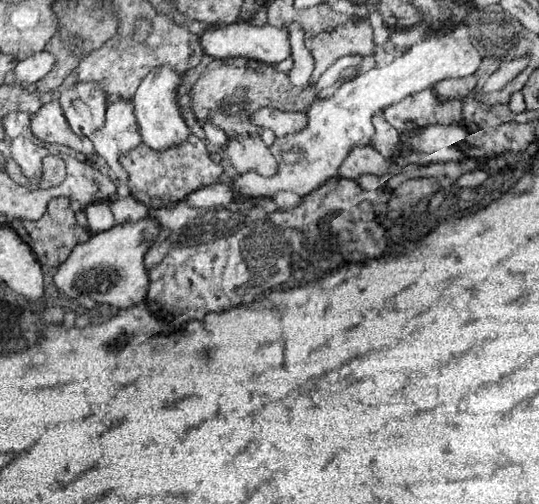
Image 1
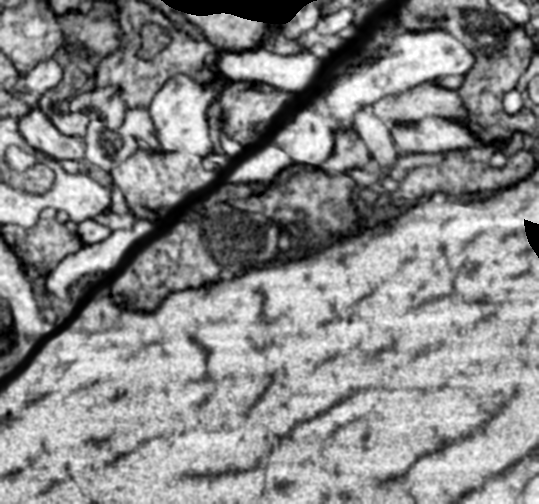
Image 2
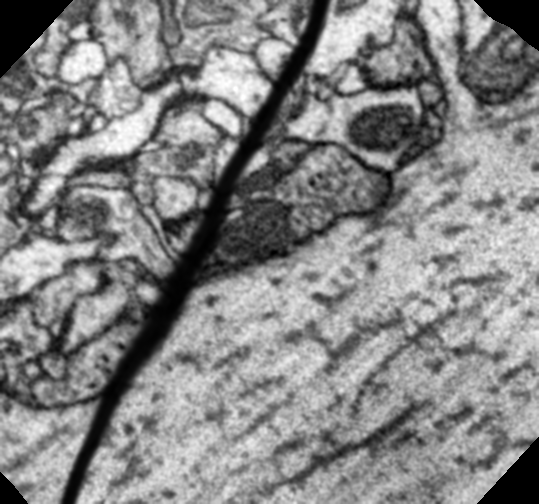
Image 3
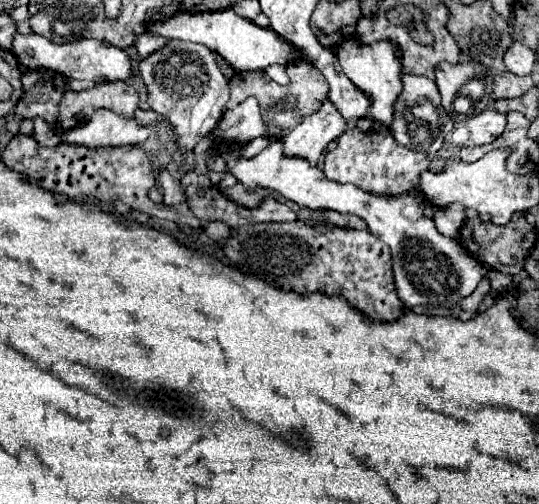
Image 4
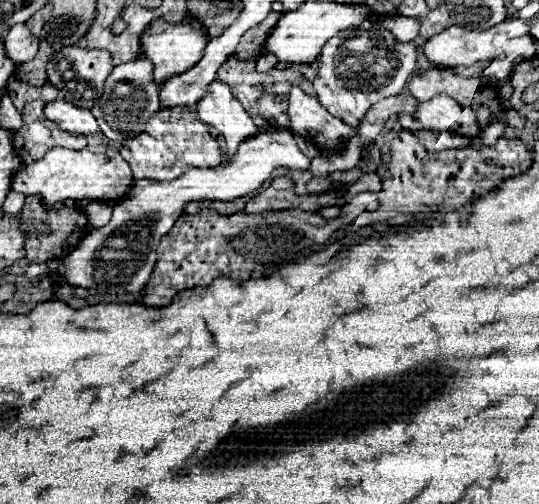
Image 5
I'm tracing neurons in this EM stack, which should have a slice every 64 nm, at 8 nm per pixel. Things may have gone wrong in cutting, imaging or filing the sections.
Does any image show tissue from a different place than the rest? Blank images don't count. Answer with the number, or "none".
none

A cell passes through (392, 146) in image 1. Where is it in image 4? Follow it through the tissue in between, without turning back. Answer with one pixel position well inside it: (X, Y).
(173, 194)

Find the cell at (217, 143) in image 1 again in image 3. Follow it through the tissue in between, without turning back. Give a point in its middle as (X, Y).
(218, 113)

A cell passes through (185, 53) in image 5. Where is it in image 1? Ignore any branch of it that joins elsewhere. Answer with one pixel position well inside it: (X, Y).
(155, 110)

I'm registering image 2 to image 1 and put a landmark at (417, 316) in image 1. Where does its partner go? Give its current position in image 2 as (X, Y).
(405, 300)

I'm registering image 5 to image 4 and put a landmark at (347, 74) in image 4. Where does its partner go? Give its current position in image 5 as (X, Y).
(199, 64)

